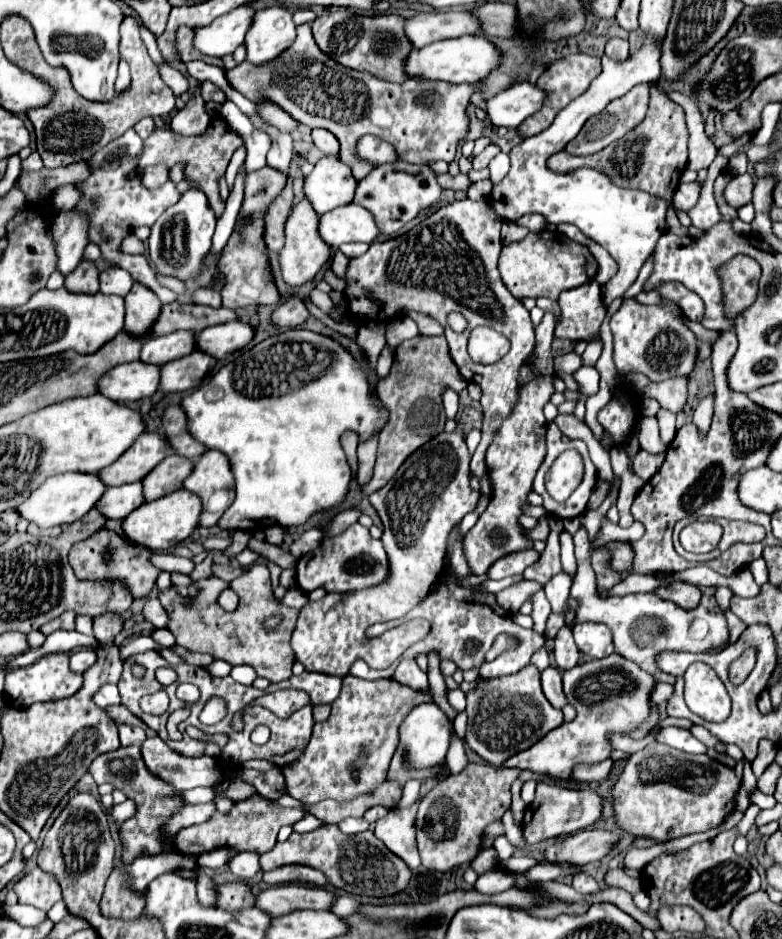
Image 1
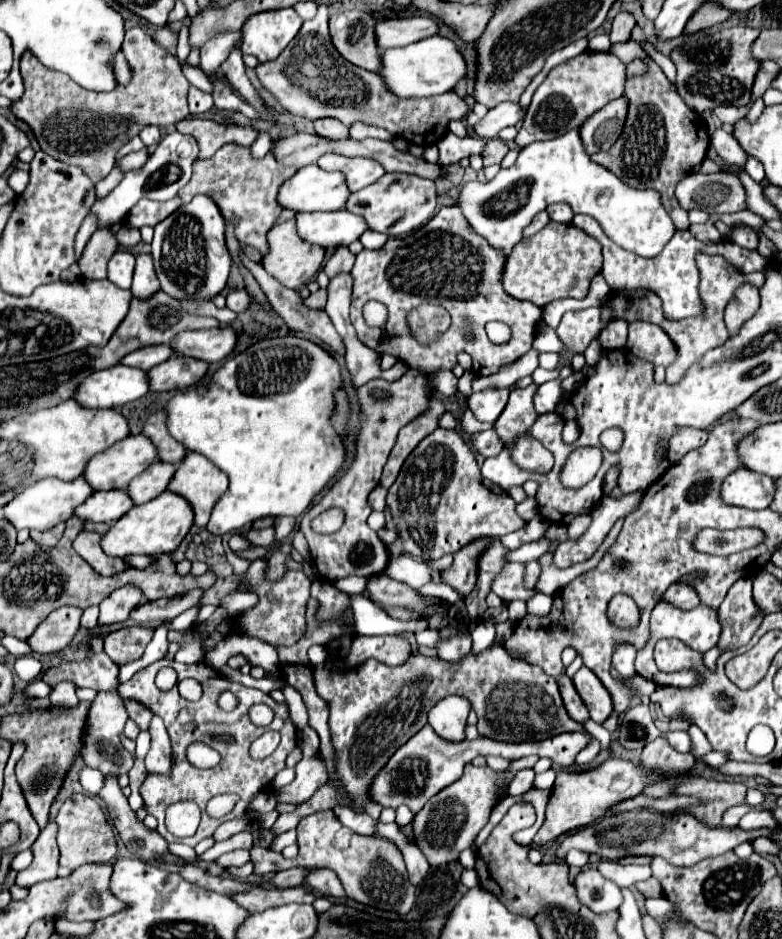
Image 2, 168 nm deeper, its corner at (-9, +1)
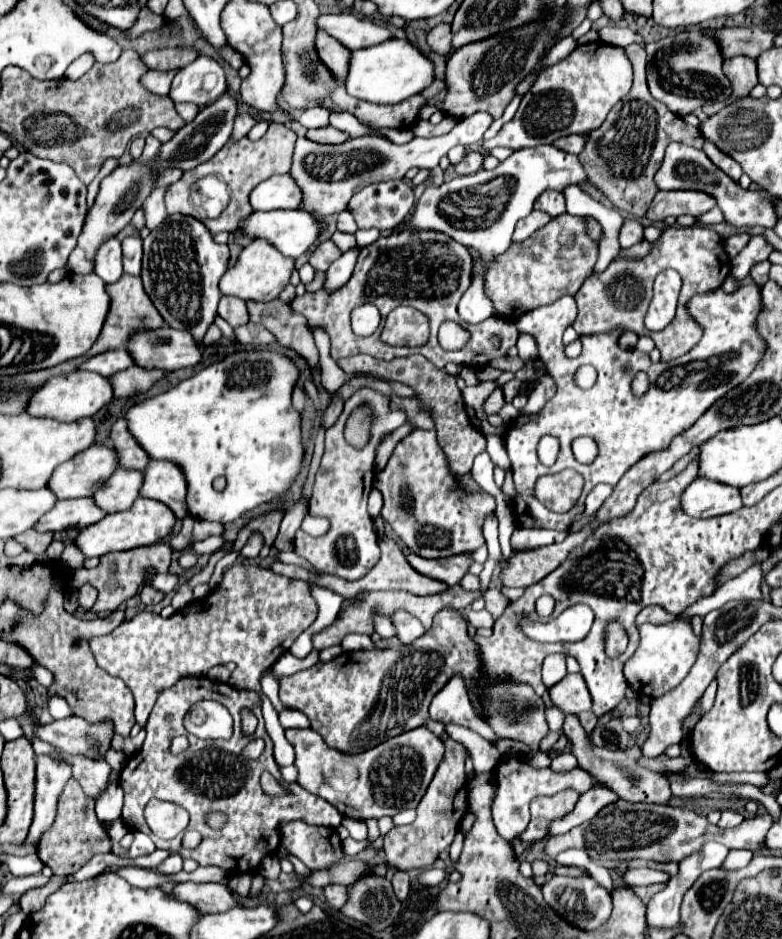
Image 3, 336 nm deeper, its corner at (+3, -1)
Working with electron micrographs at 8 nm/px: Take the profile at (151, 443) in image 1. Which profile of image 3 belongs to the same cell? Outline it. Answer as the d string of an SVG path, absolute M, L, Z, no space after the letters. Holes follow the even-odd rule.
M95 443L59 465L51 475L49 487L59 499L91 497L119 467L117 451L109 445Z

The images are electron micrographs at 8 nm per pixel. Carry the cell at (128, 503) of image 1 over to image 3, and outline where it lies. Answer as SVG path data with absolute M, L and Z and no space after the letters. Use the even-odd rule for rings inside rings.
M91 497L63 499L63 501L57 501L55 507L39 519L35 529L37 531L53 531L53 533L71 529L71 527L83 529L91 523L101 521L105 515L107 513L101 507L97 507L95 499L91 499Z

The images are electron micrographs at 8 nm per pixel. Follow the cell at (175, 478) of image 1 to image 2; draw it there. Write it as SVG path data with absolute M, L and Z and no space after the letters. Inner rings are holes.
M161 461L151 463L151 467L147 467L147 471L143 471L143 475L137 475L127 487L127 493L133 499L133 503L137 503L137 505L147 503L147 501L155 499L159 493L163 493L167 489L167 483L171 481L175 469L177 467L171 463L161 463Z

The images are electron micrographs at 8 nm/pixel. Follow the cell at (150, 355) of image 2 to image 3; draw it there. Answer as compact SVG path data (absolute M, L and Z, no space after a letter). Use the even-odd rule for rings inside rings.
M115 349L115 351L107 351L107 353L101 353L97 357L91 357L91 361L85 361L81 369L87 369L87 371L95 371L99 375L105 375L105 377L111 377L127 367L135 365L133 357L129 355L127 349Z

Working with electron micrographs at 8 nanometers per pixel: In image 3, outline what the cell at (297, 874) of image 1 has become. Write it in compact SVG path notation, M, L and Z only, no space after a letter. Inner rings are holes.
M327 885L323 889L323 895L327 899L327 903L333 907L333 909L341 909L343 903L347 901L347 887L345 885Z

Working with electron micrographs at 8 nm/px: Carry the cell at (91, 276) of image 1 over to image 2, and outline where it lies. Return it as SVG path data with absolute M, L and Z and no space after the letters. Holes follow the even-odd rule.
M103 227L97 229L89 243L83 249L79 263L81 275L87 279L105 279L107 277L107 263L111 259L111 255L117 251L119 243L117 237L113 233L113 227Z

